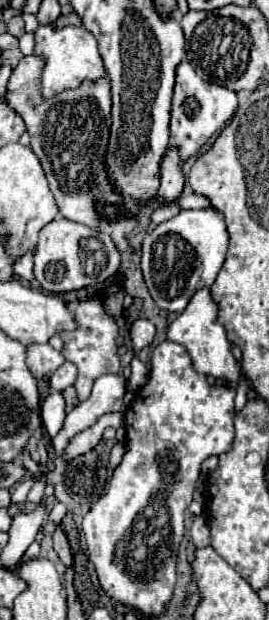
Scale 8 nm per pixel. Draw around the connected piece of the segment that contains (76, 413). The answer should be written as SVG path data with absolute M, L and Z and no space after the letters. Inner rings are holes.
M103 375L95 381L93 393L87 401L79 403L71 413L67 413L65 425L57 437L53 437L53 449L57 455L63 455L69 439L93 425L101 415L109 411L125 411L123 395L127 391L129 379L123 375Z

